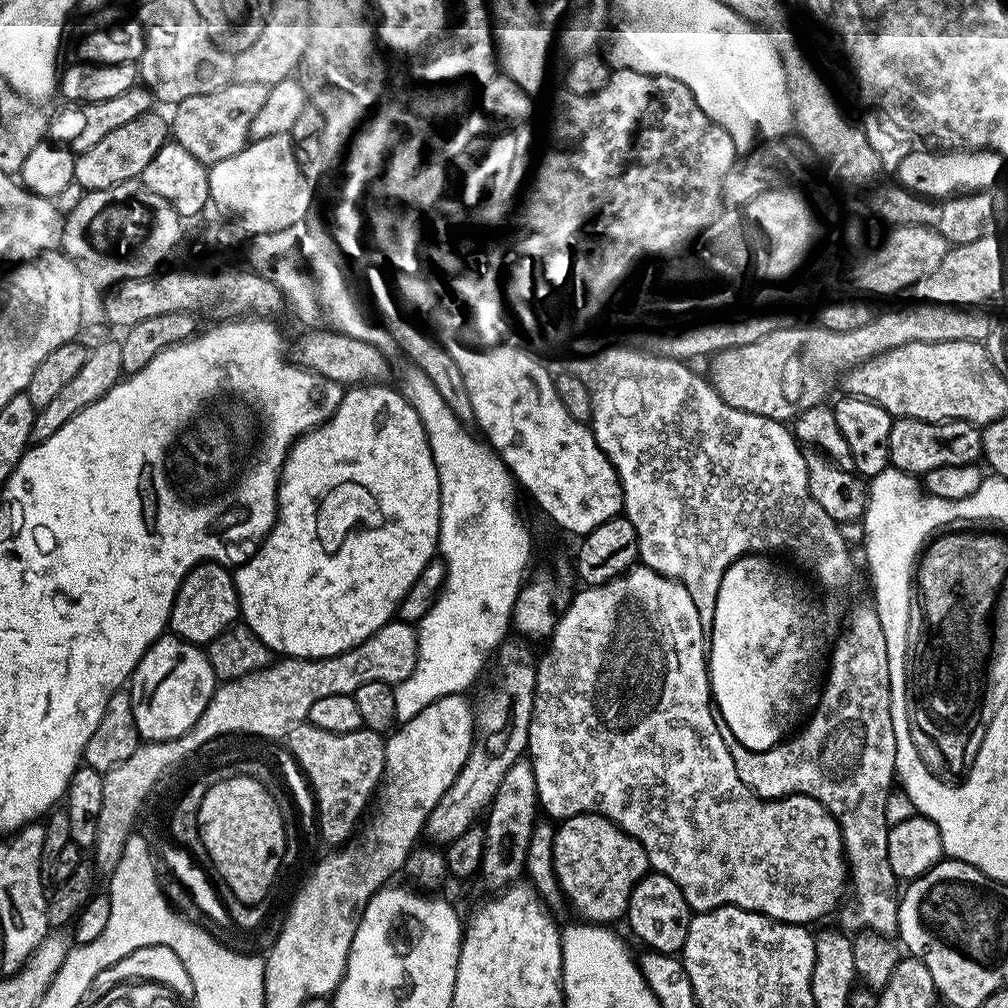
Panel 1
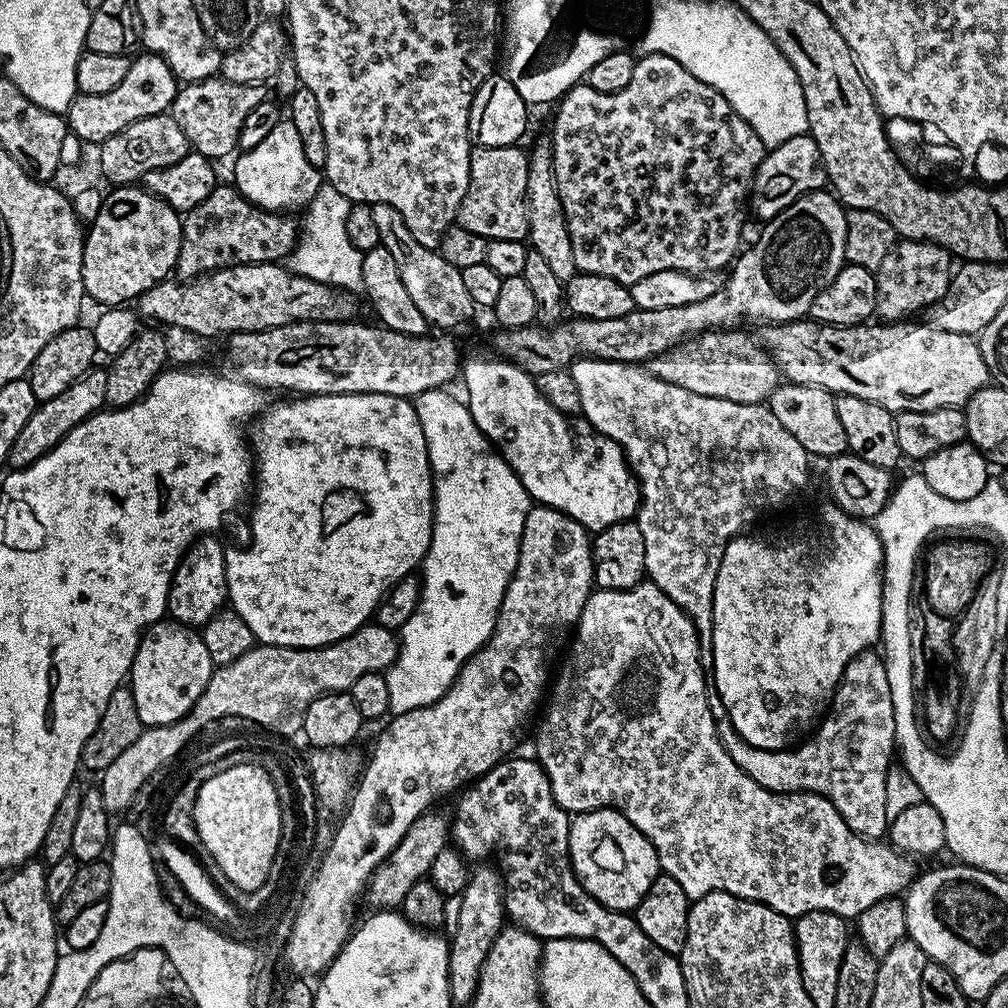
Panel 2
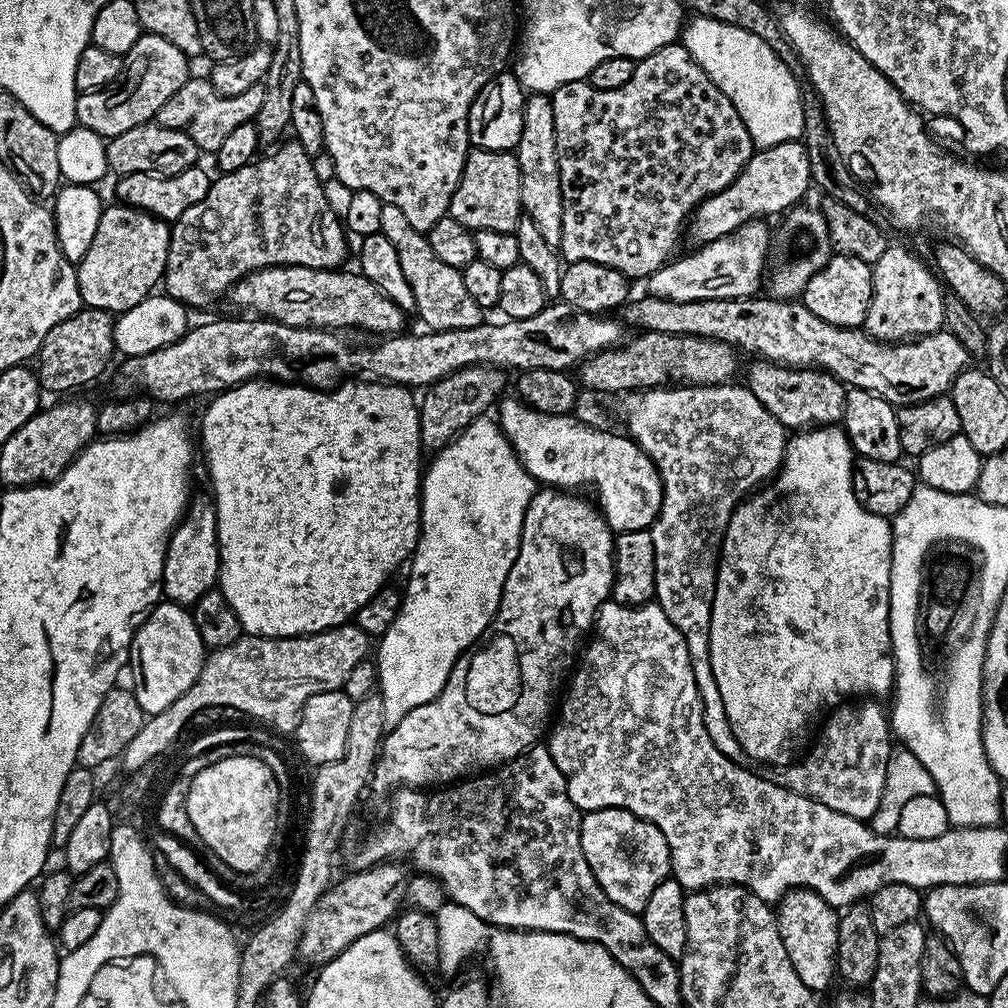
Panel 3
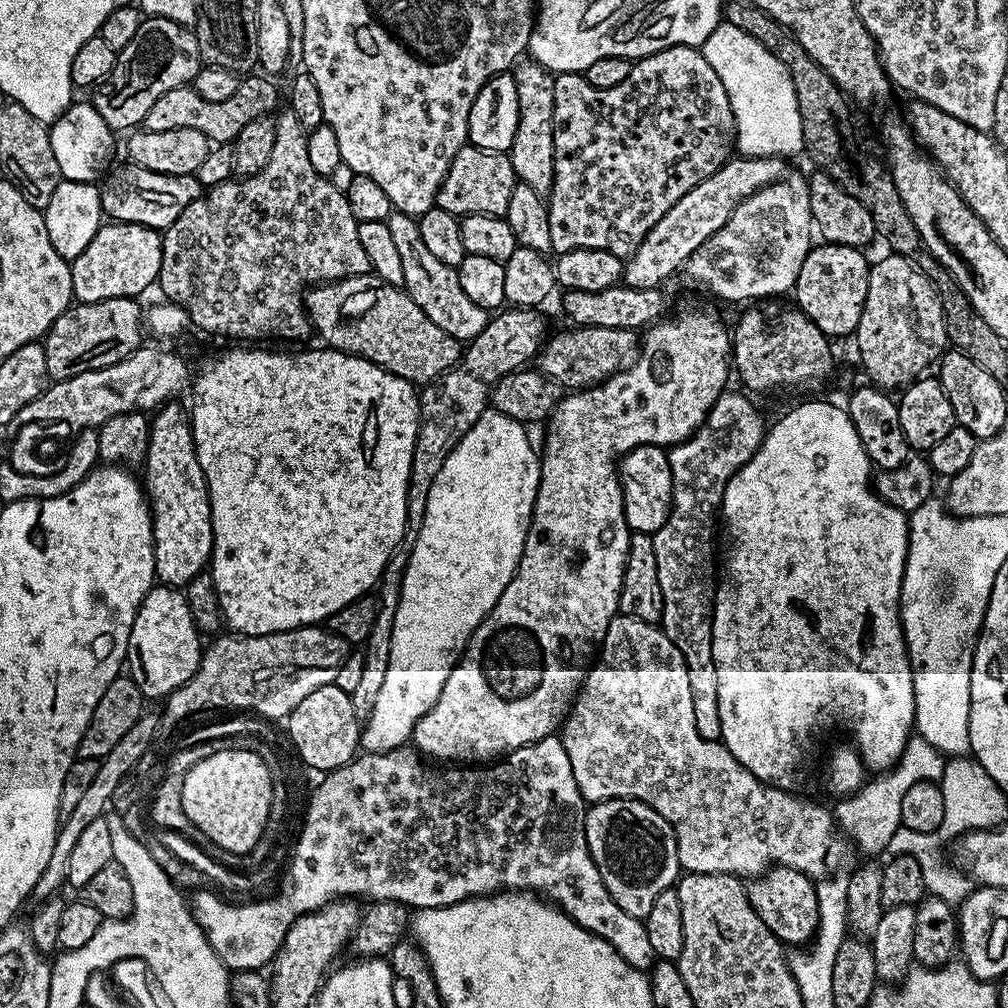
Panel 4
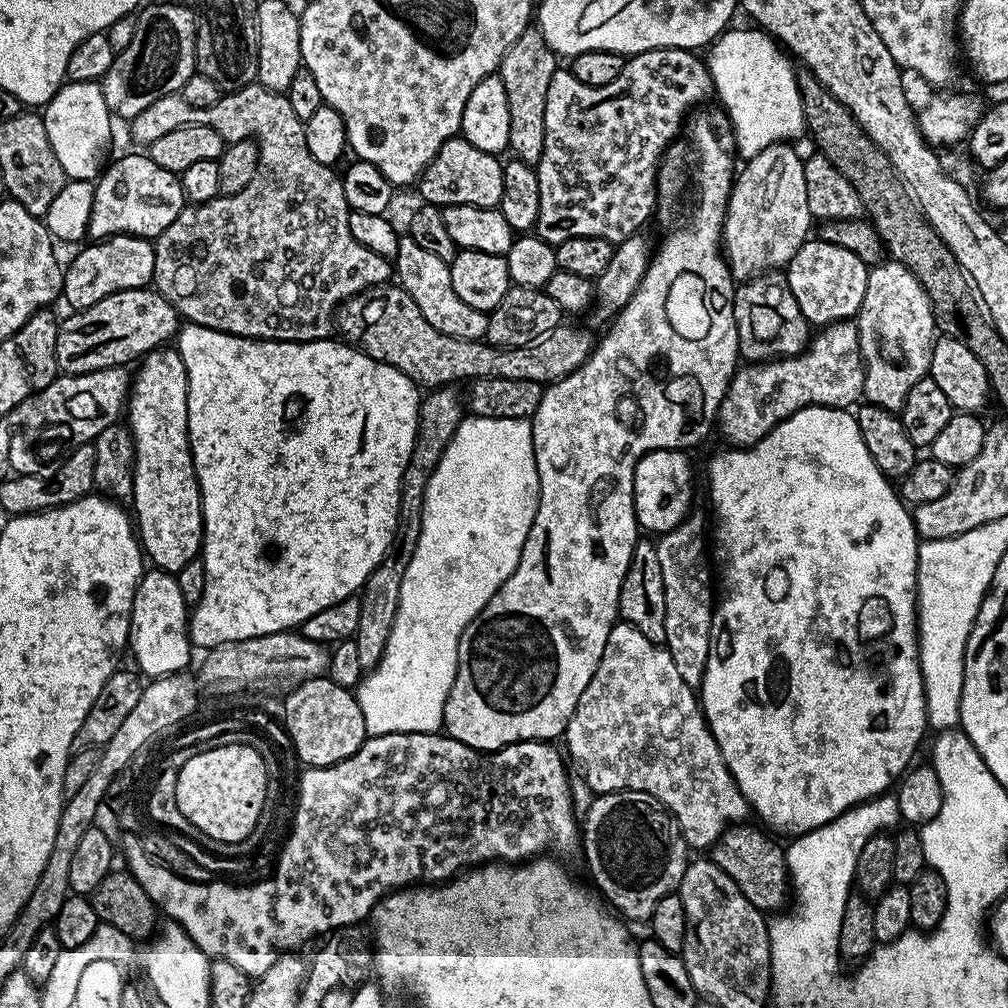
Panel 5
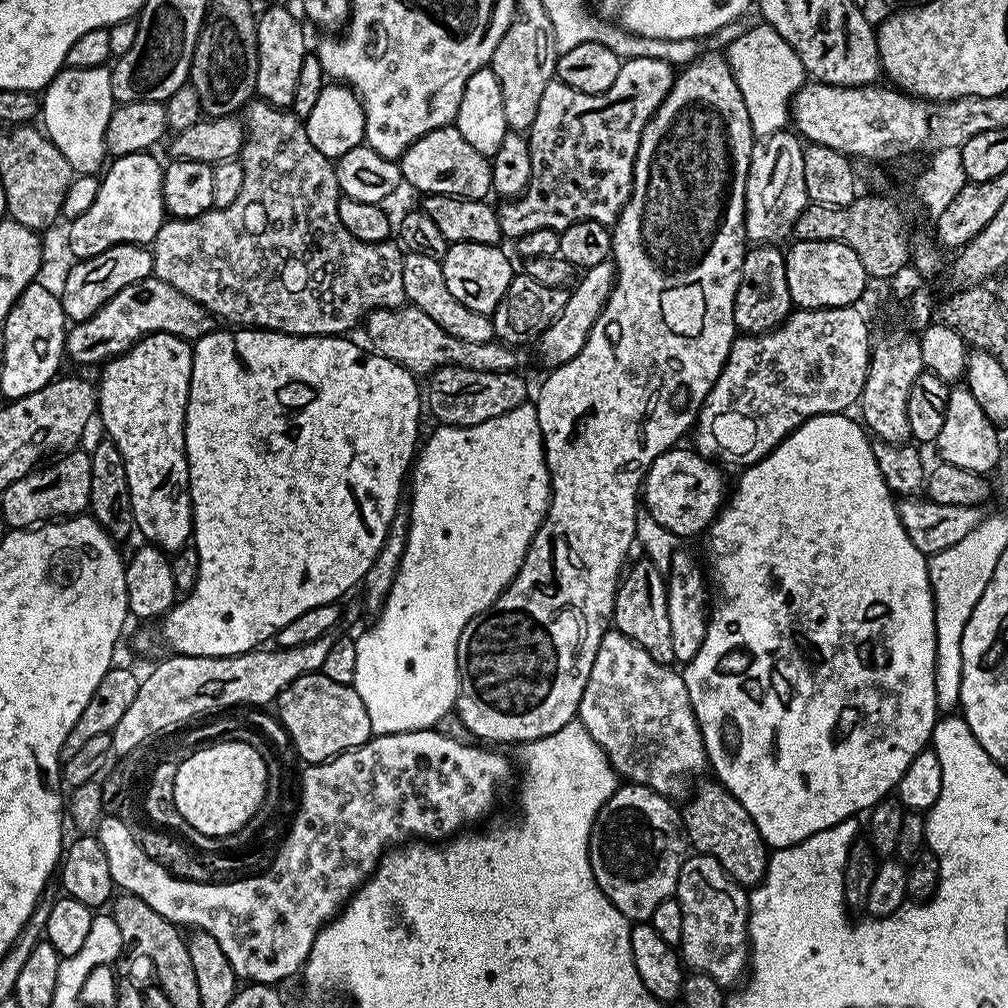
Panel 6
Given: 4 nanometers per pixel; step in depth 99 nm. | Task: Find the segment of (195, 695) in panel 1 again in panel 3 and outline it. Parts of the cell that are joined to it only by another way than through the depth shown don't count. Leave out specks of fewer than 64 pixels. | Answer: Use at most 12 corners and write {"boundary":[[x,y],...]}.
{"boundary":[[155,604],[132,633],[130,687],[153,714],[194,686],[191,611]]}

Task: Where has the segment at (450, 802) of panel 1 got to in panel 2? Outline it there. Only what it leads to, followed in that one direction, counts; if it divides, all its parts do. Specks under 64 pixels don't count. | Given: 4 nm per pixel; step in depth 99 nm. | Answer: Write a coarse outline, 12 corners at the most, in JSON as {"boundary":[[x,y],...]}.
{"boundary":[[429,810],[368,879],[366,900],[396,910],[450,844],[447,815]]}

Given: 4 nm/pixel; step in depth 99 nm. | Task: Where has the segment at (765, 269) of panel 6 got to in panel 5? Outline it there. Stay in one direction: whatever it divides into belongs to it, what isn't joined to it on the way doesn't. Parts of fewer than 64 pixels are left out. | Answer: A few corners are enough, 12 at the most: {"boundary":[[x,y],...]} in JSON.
{"boundary":[[787,279],[743,281],[732,305],[740,355],[799,356],[810,325]]}

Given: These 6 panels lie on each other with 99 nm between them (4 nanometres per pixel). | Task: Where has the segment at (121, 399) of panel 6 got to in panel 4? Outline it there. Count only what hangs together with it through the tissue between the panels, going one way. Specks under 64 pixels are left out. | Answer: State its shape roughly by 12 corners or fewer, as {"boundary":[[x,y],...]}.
{"boundary":[[190,416],[151,417],[142,480],[156,579],[183,589],[212,559]]}

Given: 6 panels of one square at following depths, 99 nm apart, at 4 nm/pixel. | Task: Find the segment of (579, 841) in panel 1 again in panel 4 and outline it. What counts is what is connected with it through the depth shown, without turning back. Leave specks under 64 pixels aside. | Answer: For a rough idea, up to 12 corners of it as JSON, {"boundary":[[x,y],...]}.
{"boundary":[[641,800],[584,817],[606,890],[650,914],[682,875],[670,822]]}

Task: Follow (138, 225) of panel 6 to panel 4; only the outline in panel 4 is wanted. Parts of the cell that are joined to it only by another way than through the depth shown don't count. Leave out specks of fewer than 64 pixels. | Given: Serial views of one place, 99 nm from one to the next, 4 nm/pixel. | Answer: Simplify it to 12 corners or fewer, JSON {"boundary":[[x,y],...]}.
{"boundary":[[131,162],[99,185],[109,221],[170,227],[202,195],[195,175]]}

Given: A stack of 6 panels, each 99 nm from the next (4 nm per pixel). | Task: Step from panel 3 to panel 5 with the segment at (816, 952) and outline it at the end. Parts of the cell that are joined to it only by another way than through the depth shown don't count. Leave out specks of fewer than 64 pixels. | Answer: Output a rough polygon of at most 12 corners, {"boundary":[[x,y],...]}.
{"boundary":[[741,822],[710,859],[765,914],[790,896],[784,857],[763,827]]}

